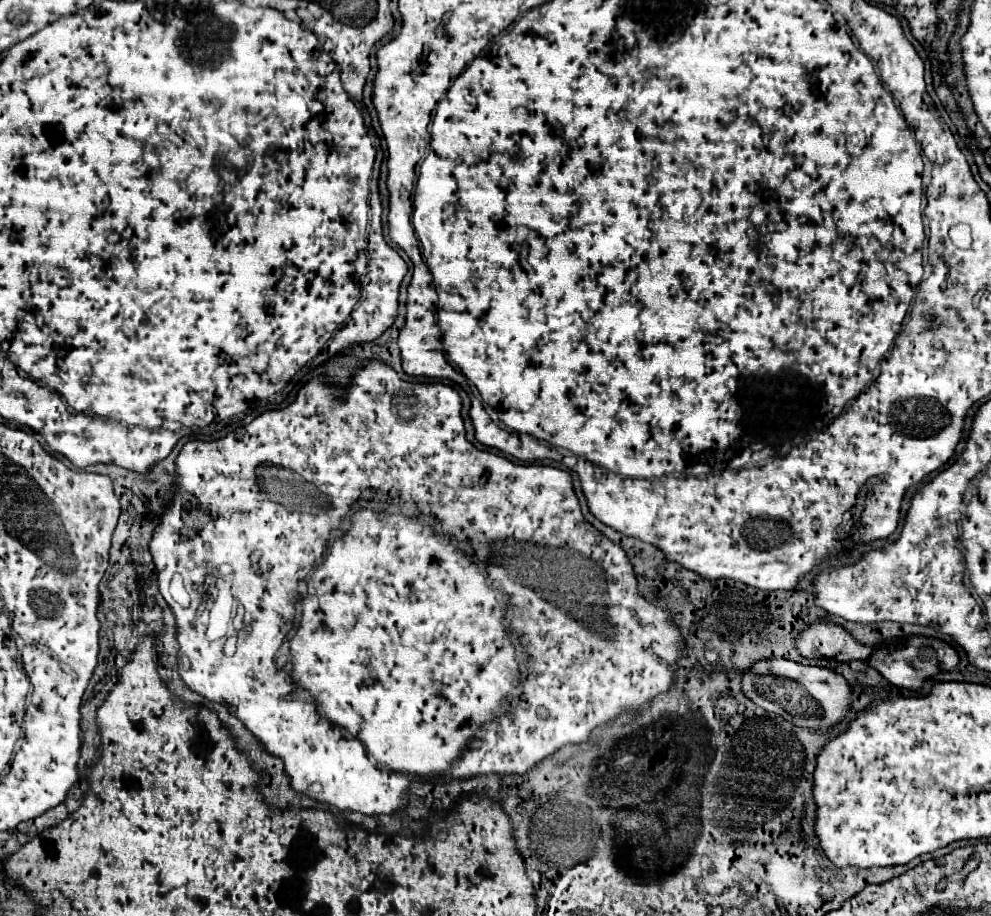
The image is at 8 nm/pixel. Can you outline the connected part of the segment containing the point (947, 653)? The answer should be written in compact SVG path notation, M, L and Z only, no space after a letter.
M910 637L906 641L906 647L898 647L898 649L886 649L884 645L878 645L874 655L868 659L868 665L874 667L876 671L880 671L892 685L896 687L906 687L912 691L922 689L922 685L926 683L926 679L950 671L954 667L958 667L960 663L960 655L954 647L950 647L948 643L940 641L940 639L932 639L932 637Z

